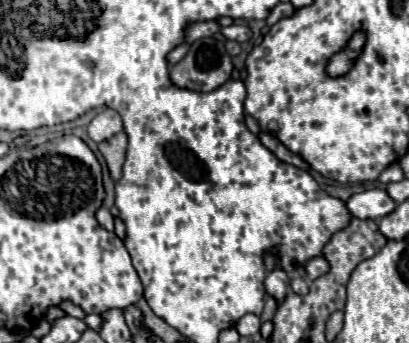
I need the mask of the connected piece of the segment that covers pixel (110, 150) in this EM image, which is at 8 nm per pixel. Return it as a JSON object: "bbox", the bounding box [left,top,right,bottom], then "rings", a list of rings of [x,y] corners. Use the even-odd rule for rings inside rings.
{"bbox":[98,132,126,182],"rings":[[[120,132],[116,136],[112,136],[110,140],[104,140],[98,144],[98,150],[102,152],[106,164],[108,164],[108,172],[110,172],[110,178],[114,182],[120,180],[122,176],[122,164],[124,164],[124,156],[126,156],[126,134]]]}

